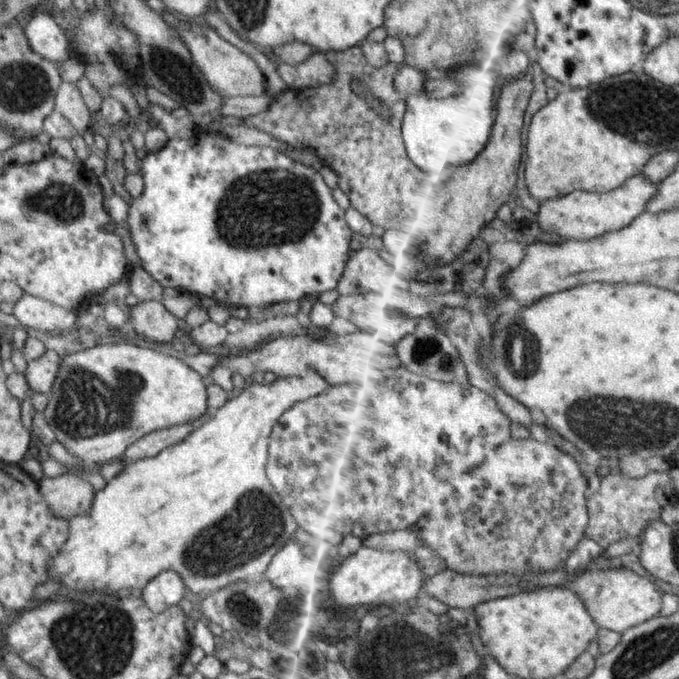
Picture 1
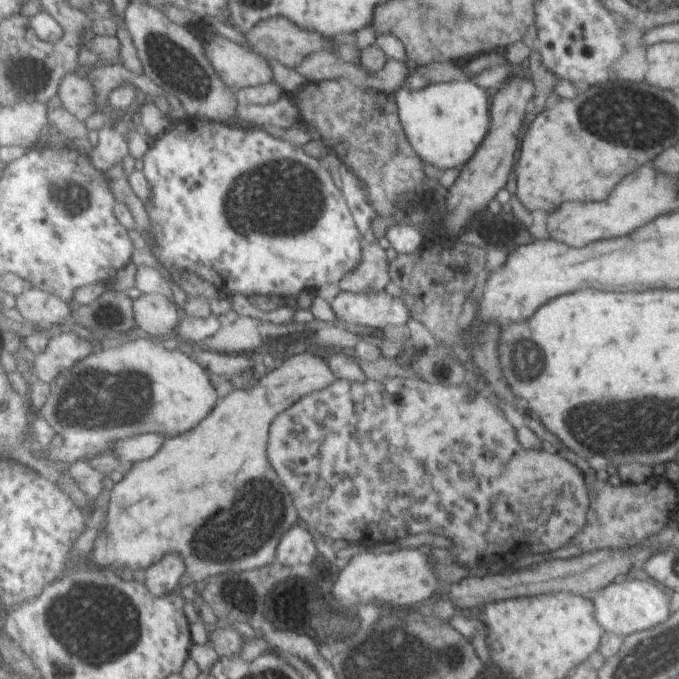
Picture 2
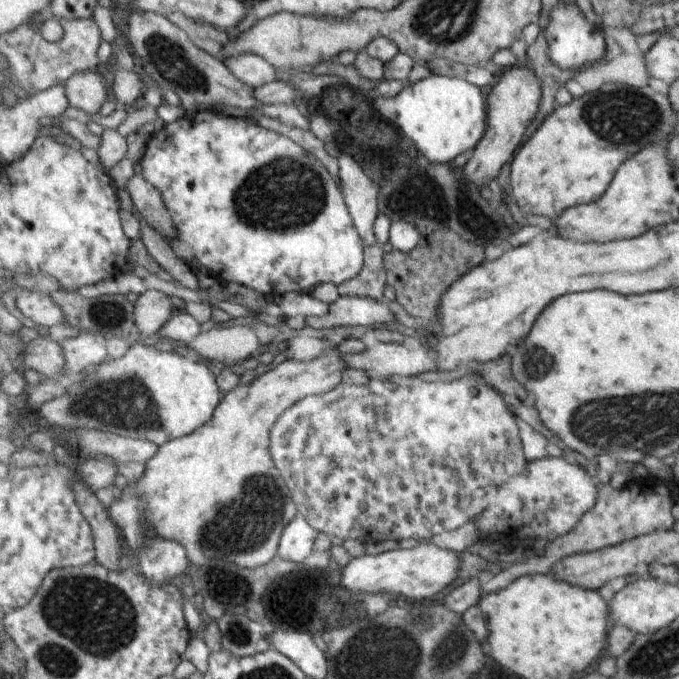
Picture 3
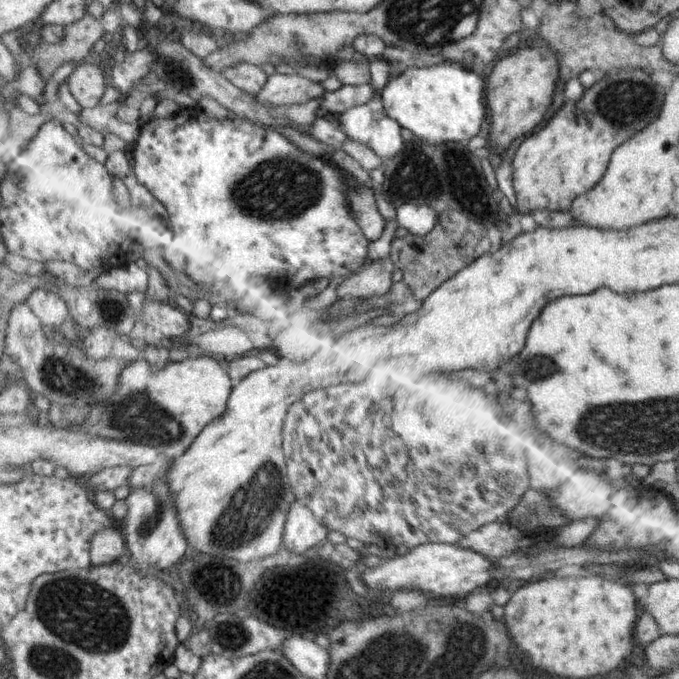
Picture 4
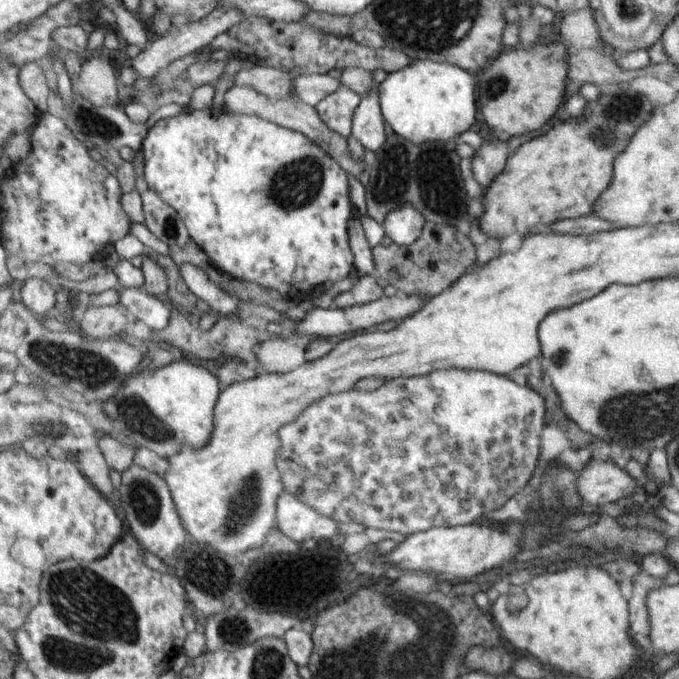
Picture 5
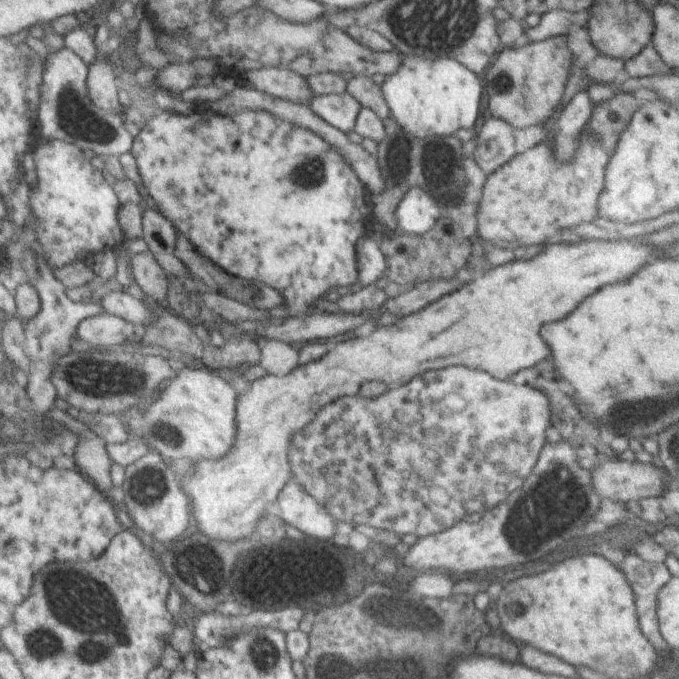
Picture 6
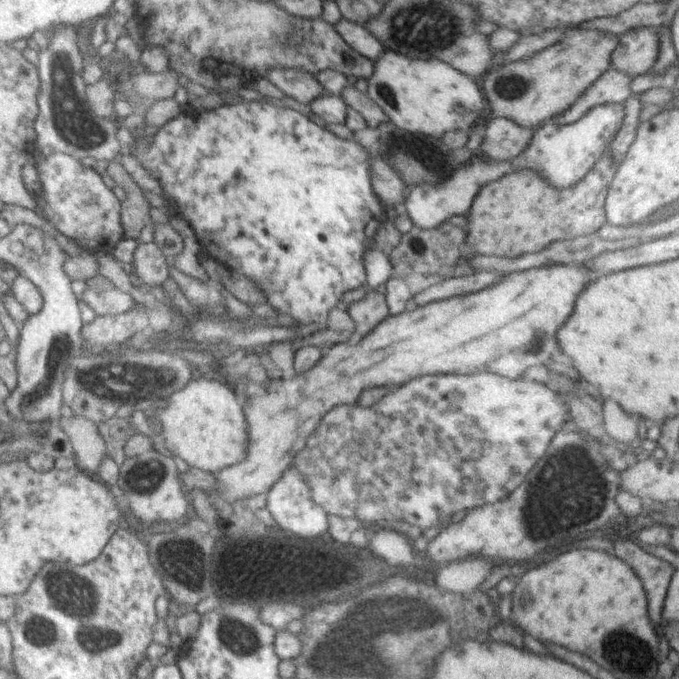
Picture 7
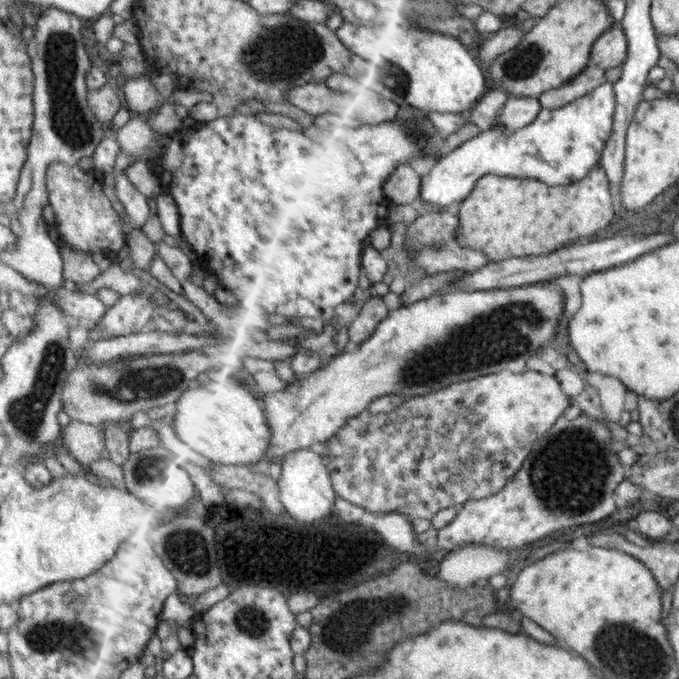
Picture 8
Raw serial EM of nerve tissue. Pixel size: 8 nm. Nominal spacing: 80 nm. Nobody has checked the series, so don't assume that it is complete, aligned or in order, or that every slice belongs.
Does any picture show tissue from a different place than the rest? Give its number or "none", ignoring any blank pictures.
none

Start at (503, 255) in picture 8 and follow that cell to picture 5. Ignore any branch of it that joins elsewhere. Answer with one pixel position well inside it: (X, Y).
(554, 178)

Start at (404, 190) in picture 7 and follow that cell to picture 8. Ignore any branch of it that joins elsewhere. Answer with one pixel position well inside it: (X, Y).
(405, 187)

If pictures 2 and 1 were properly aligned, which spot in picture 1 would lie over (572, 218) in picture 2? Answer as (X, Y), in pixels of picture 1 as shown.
(575, 211)

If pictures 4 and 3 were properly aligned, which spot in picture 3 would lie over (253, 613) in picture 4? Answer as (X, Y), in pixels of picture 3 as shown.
(256, 610)

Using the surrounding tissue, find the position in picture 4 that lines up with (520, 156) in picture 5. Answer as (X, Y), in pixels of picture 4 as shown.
(525, 148)

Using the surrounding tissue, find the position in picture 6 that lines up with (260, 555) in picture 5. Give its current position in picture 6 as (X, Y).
(263, 556)

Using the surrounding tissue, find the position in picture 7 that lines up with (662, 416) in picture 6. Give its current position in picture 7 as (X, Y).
(673, 420)

